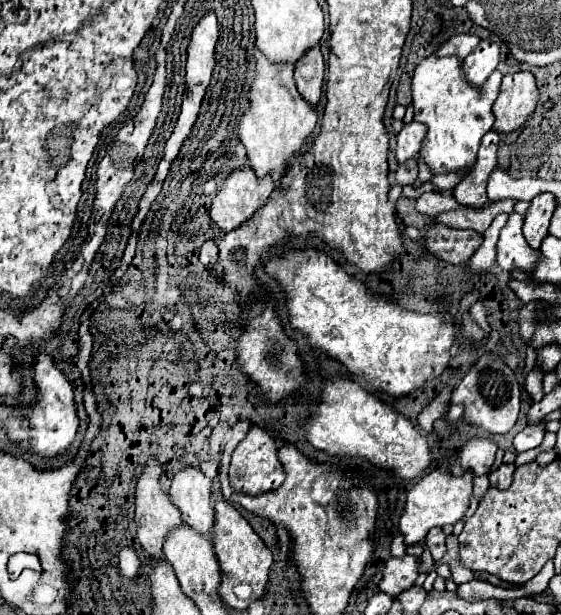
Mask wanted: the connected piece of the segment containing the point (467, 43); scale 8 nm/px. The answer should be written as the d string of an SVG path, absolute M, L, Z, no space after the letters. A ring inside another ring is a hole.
M462 33L462 35L454 35L450 37L444 45L440 45L436 53L439 57L450 55L458 55L458 59L462 61L476 45L480 43L480 39L476 35L468 35L468 33Z

